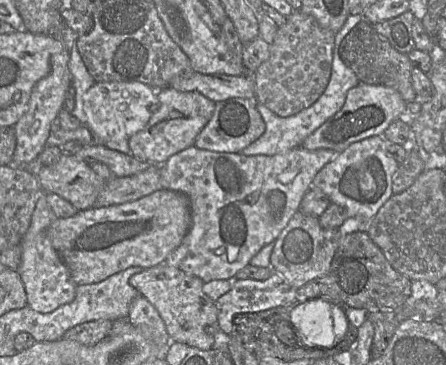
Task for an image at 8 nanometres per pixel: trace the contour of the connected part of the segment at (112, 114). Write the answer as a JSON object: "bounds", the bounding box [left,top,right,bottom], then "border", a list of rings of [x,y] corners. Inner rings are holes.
{"bounds":[83,82,159,146],"border":[[[95,82],[84,94],[83,97],[83,109],[87,116],[87,123],[86,126],[94,135],[95,139],[97,140],[96,144],[100,144],[106,146],[108,142],[119,142],[119,141],[129,141],[129,138],[136,134],[137,132],[141,131],[149,122],[153,113],[159,108],[159,100],[157,97],[157,90],[153,89],[152,87],[141,83],[141,82]]]}

